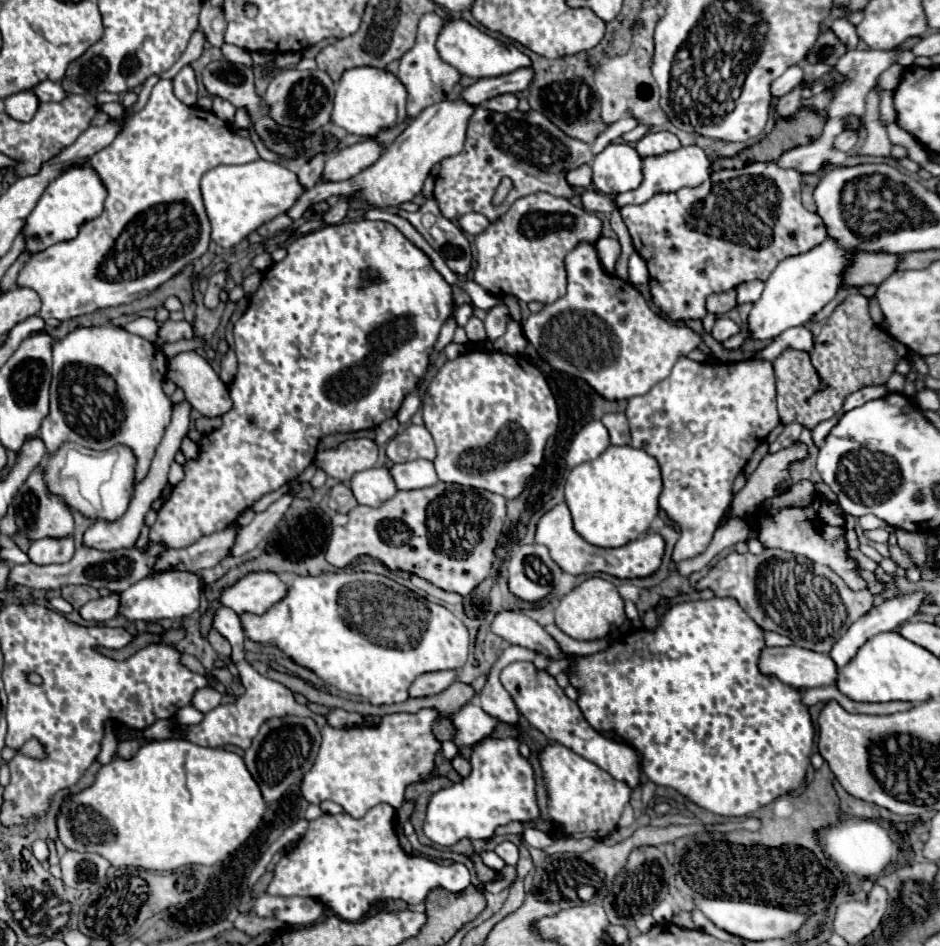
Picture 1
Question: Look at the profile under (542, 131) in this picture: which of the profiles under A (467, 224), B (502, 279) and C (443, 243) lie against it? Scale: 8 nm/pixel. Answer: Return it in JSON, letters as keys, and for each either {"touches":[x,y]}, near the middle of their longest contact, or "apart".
{"A":{"touches":[477,213]},"B":{"touches":[528,195]},"C":{"touches":[447,218]}}

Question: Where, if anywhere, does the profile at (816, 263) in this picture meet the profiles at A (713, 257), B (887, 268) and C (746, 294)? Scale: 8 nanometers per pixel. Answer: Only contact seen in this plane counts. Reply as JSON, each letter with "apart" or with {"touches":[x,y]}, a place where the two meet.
{"A":{"touches":[794,255]},"B":{"touches":[845,267]},"C":{"touches":[761,294]}}

